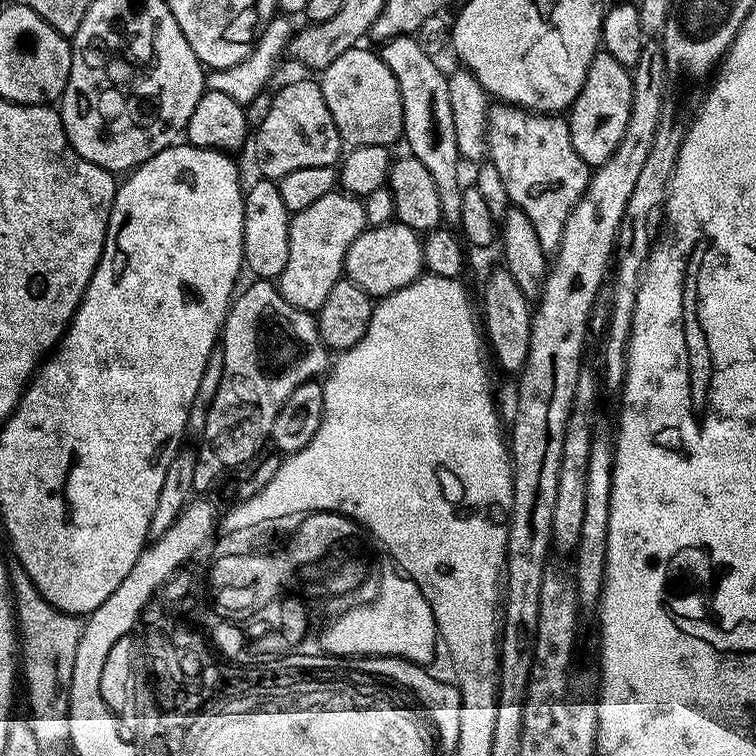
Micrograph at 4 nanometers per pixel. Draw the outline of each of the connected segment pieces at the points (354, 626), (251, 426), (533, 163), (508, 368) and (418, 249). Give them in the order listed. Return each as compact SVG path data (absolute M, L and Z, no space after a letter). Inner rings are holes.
M389 579L376 608L364 608L363 612L354 611L345 616L328 632L324 642L332 652L404 652L404 656L412 656L410 662L428 666L436 656L438 633L426 598L420 597L416 588L405 580Z
M253 279L251 283L244 293L241 291L233 299L232 307L228 310L228 319L224 321L222 347L225 364L222 380L210 404L202 435L204 445L199 445L199 460L194 470L193 486L200 494L204 494L219 478L220 467L239 469L253 459L269 443L274 418L278 418L278 412L282 410L286 398L290 398L290 394L294 394L294 390L306 381L323 377L330 368L330 352L320 337L316 316L303 307L295 308L286 297L280 296L273 281Z
M493 103L488 109L486 156L501 175L511 203L530 218L542 250L554 254L562 242L566 218L582 198L590 175L588 164L578 158L578 150L570 142L567 119L560 114L527 112L513 104Z
M497 266L488 276L484 284L484 308L482 304L482 332L486 337L490 356L500 363L504 372L519 372L526 366L526 354L530 354L530 326L532 325L533 309L530 299L514 282L507 269ZM493 356L493 357L492 357Z
M399 222L377 228L365 228L361 236L354 238L344 259L347 279L362 286L362 290L366 290L373 298L383 298L394 290L402 290L402 286L410 286L410 282L417 280L424 271L421 233Z

